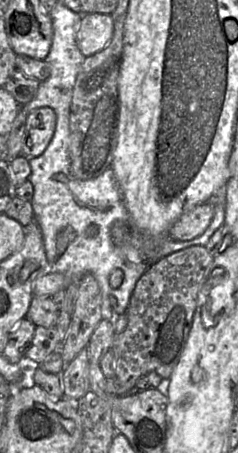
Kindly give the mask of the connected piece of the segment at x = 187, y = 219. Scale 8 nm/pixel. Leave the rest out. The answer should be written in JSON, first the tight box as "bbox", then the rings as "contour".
{"bbox":[168,203,214,241],"contour":[[[202,203],[184,213],[170,227],[168,236],[175,241],[188,241],[200,236],[213,218],[214,206],[212,203]]]}

